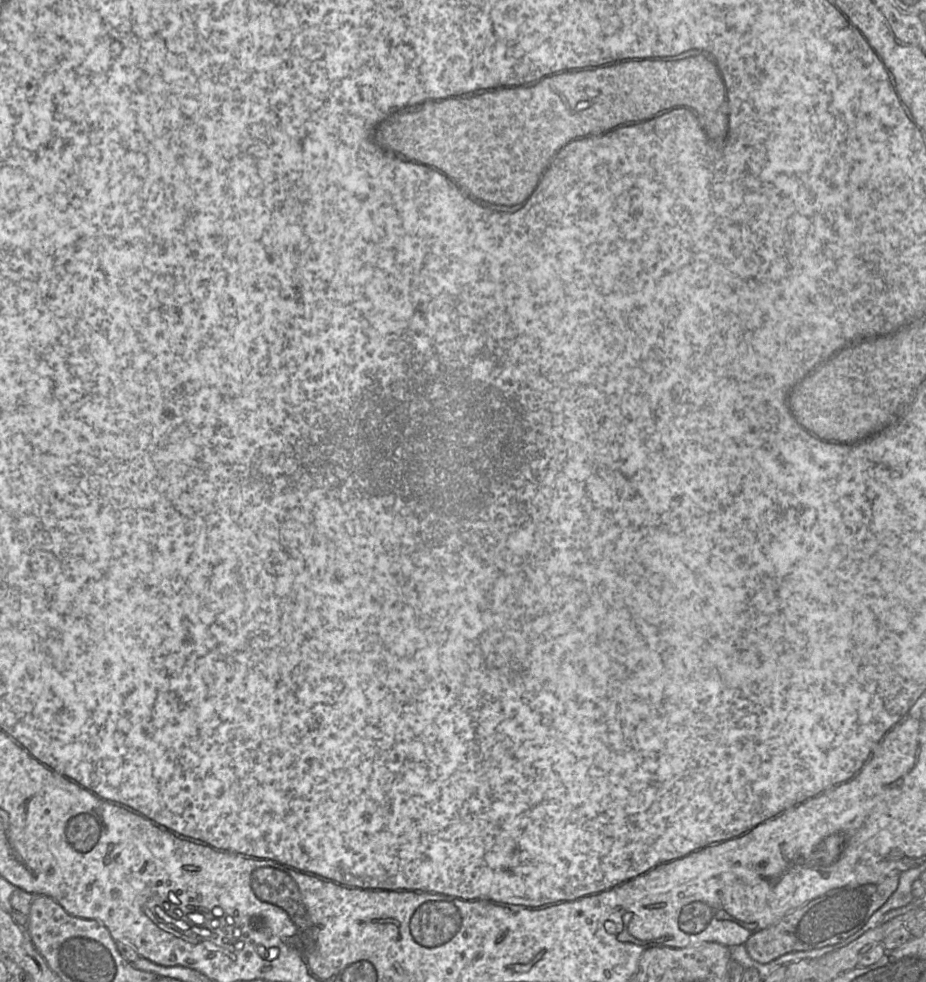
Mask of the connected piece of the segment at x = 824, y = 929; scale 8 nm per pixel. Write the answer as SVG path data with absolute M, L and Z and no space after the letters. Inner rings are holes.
M894 874L878 883L831 890L788 913L774 925L754 933L745 942L744 947L754 961L769 963L787 953L840 943L868 923L873 914L896 891L898 884L899 874Z

